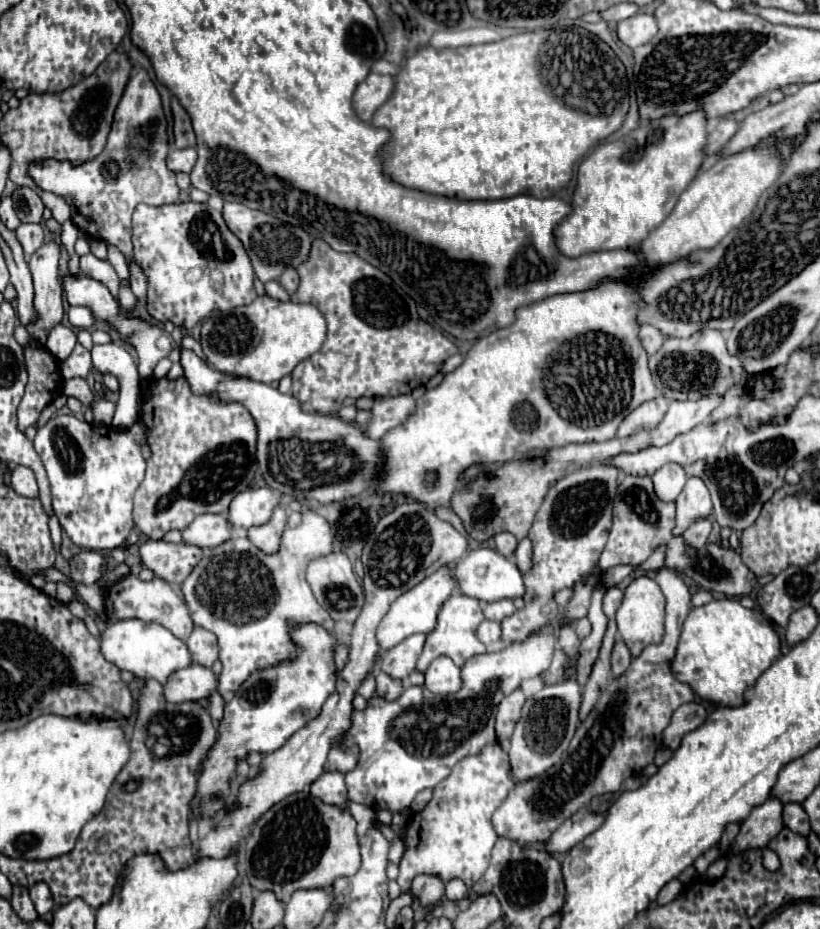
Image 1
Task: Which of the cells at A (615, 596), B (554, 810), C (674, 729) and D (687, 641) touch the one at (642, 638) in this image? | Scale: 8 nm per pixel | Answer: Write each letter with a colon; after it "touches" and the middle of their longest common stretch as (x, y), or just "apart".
A: touches (619, 605)
B: touches (663, 617)
C: apart
D: apart

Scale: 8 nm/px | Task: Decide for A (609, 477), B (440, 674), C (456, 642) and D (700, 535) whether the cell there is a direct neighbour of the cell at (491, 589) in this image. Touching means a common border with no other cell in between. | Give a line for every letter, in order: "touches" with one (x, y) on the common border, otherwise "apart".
A: touches (523, 584)
B: apart
C: touches (470, 596)
D: apart

